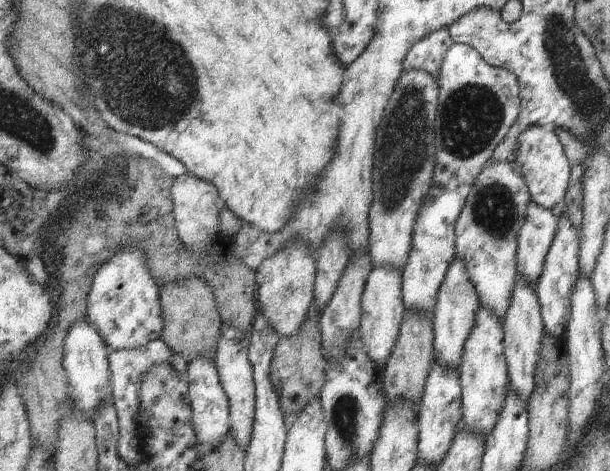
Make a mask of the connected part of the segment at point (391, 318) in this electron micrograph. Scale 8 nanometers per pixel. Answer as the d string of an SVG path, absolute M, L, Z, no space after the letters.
M387 266L373 268L365 285L362 304L363 317L359 333L367 345L367 352L372 361L386 367L399 340L406 310L403 298L403 270Z

